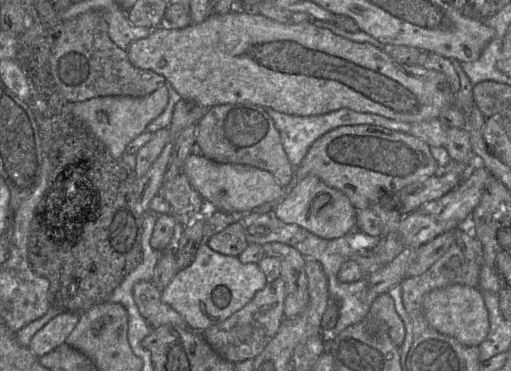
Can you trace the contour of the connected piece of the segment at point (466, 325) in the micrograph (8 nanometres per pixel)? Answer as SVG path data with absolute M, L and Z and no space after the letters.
M452 284L434 289L423 299L425 318L439 333L454 337L466 346L480 346L489 332L489 315L482 291L479 287L464 284Z

